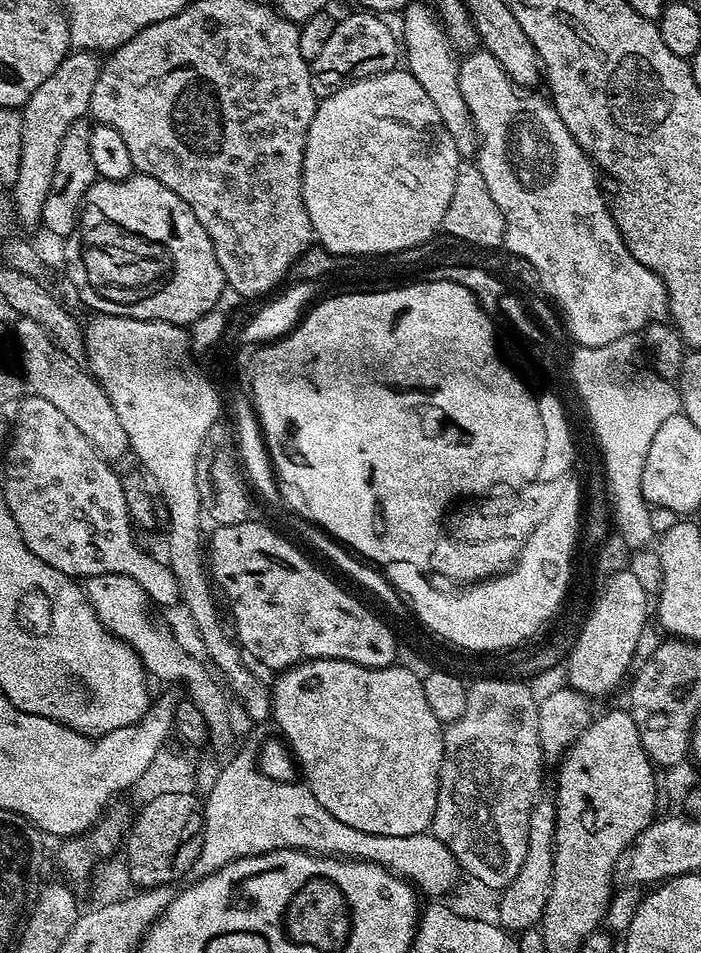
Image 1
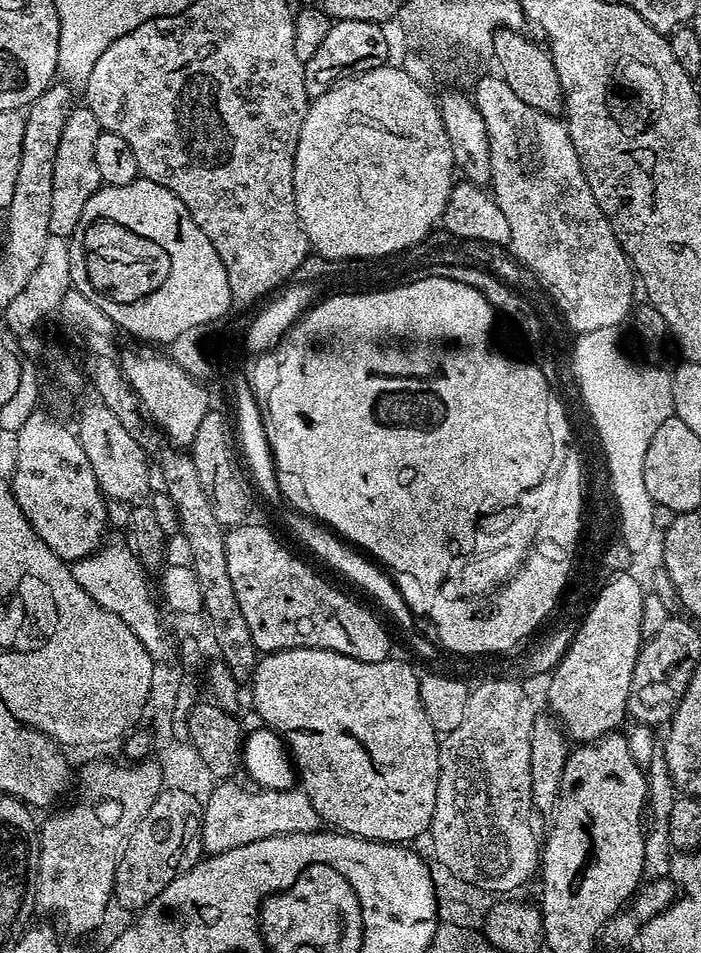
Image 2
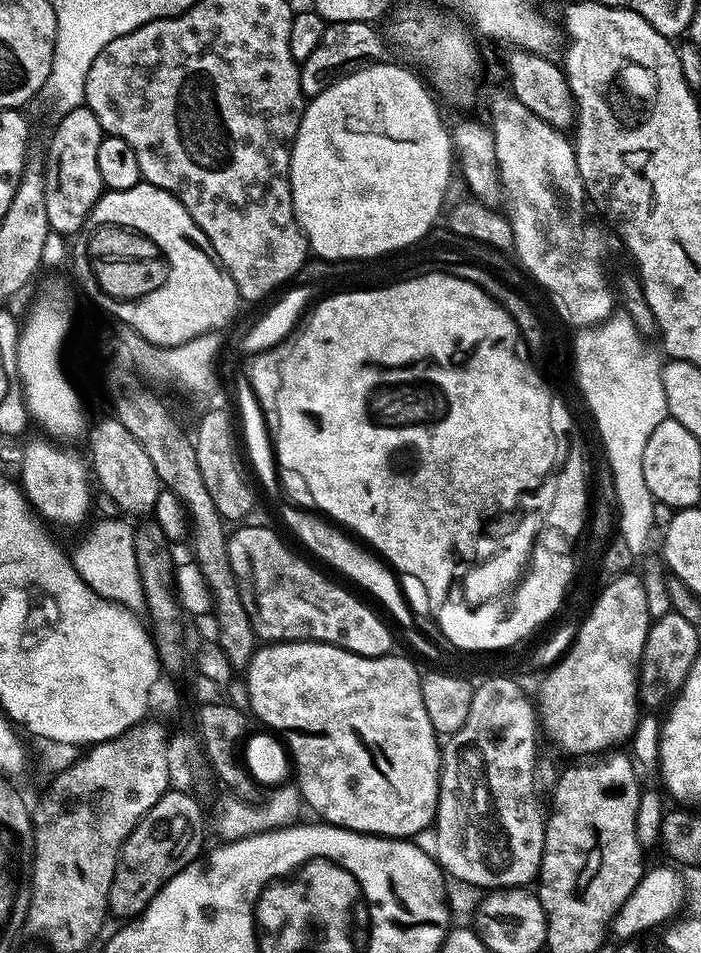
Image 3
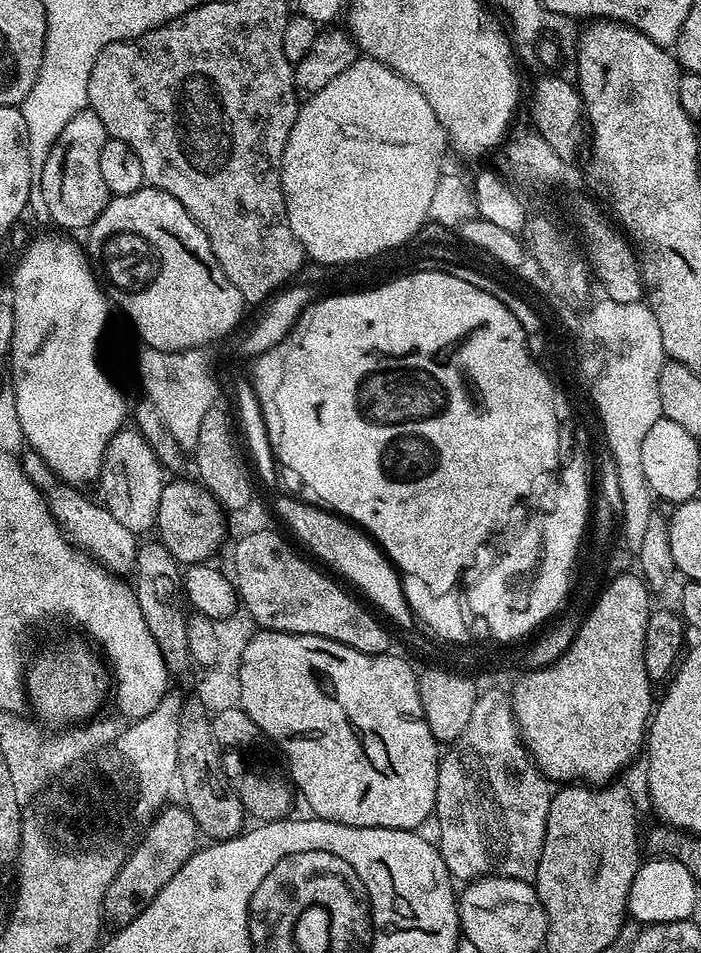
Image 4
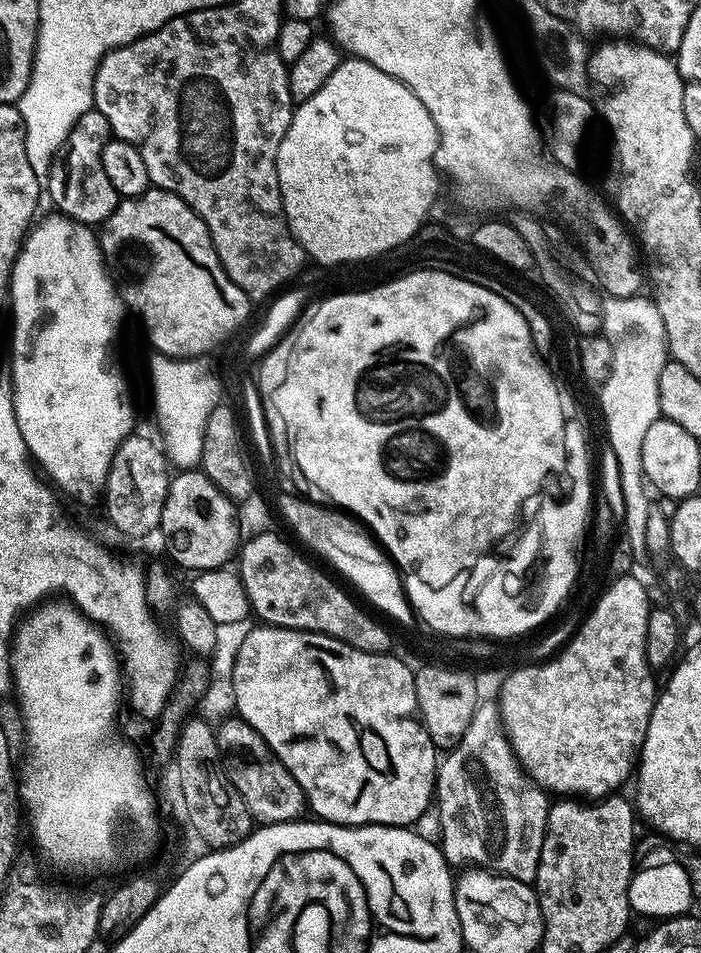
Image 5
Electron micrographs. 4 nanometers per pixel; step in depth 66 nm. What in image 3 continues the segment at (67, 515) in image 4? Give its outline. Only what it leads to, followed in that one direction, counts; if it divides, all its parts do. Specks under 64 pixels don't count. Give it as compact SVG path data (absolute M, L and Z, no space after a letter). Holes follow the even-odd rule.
M118 518L100 519L89 530L75 552L73 550L72 561L79 576L100 597L121 604L125 608L138 610L143 607L144 598L134 551L135 527L130 526L127 519L124 520Z

